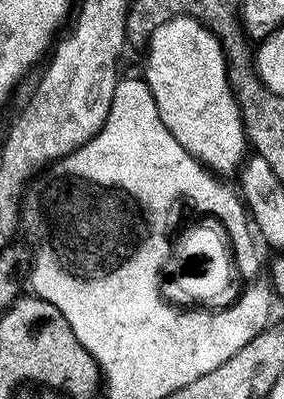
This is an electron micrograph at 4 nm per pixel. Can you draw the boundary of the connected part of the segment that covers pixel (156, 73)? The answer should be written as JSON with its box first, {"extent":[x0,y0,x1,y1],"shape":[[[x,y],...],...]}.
{"extent":[141,16,247,176],"shape":[[[174,16],[154,31],[147,44],[147,61],[143,64],[141,76],[153,94],[161,122],[171,131],[173,138],[177,138],[177,142],[181,142],[181,146],[185,146],[185,150],[212,173],[219,176],[236,173],[245,158],[242,154],[247,150],[247,139],[242,112],[227,77],[223,45],[210,28],[194,16]]]}

